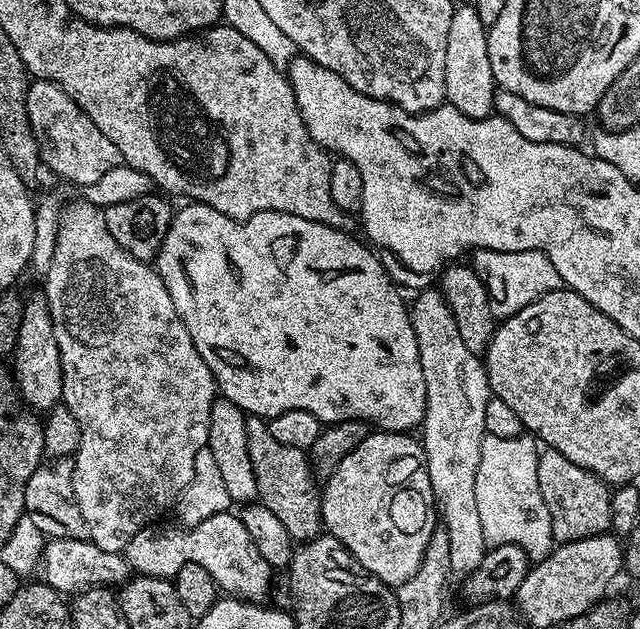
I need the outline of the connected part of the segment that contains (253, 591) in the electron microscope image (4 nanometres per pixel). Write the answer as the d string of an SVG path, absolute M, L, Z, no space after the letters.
M235 512L210 515L210 519L202 519L202 523L189 529L175 527L176 529L164 529L159 533L152 528L156 527L138 531L138 535L134 535L130 543L126 543L123 554L133 574L172 579L187 561L193 561L210 571L214 583L225 594L257 603L265 600L263 597L272 585L274 570L266 563L266 559L262 559L262 555L258 555L258 547L254 547L250 531L246 531Z

